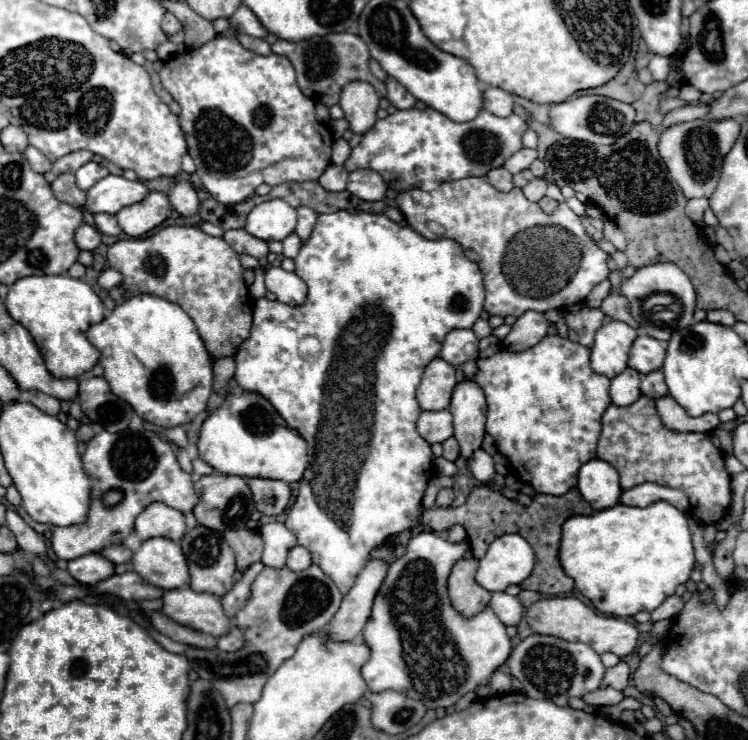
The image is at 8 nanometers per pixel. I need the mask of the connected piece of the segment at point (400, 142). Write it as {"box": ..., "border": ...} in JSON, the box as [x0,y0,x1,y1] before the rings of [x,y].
{"box":[344,108,528,192],"border":[[[434,108],[398,110],[384,120],[378,120],[362,136],[362,142],[352,150],[344,168],[348,172],[370,168],[378,172],[394,192],[406,192],[412,188],[432,190],[442,182],[486,176],[492,168],[502,168],[508,156],[524,148],[522,136],[526,130],[528,124],[518,114],[500,118],[488,110],[480,110],[474,120],[458,124]]]}

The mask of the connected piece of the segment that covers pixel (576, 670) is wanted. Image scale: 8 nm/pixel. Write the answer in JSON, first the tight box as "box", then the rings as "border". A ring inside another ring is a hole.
{"box":[508,634,606,706],"border":[[[532,634],[518,642],[508,658],[510,676],[520,680],[524,694],[538,700],[550,700],[558,706],[568,706],[570,698],[582,698],[588,692],[600,688],[606,672],[600,656],[584,642],[566,642],[554,636]]]}

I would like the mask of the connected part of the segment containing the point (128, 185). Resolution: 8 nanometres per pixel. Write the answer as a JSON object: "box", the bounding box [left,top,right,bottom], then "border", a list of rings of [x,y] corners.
{"box":[86,174,150,214],"border":[[[108,174],[88,190],[86,210],[116,214],[120,208],[136,204],[148,196],[150,188],[140,180],[126,180],[124,176]]]}

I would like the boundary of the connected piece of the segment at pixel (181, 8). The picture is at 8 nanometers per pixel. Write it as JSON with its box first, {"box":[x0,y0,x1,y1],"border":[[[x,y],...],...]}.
{"box":[162,2,216,48],"border":[[[162,2],[162,4],[166,6],[166,10],[174,12],[178,20],[184,24],[184,44],[188,48],[196,48],[216,38],[216,30],[212,28],[212,22],[192,12],[186,2]]]}

